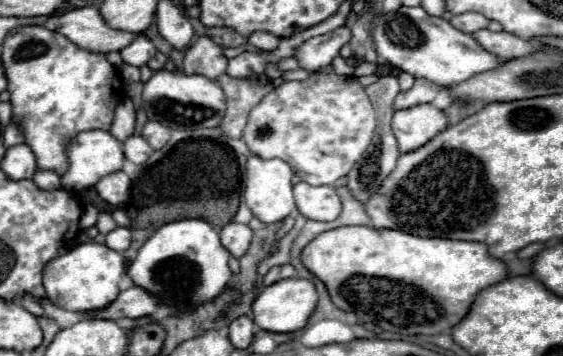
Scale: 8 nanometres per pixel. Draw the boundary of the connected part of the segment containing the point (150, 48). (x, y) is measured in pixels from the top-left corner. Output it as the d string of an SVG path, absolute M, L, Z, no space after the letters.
M139 34L135 36L135 40L121 50L121 58L125 60L125 64L131 64L131 66L143 66L147 64L149 58L155 56L155 46L153 42L145 36L145 34Z

